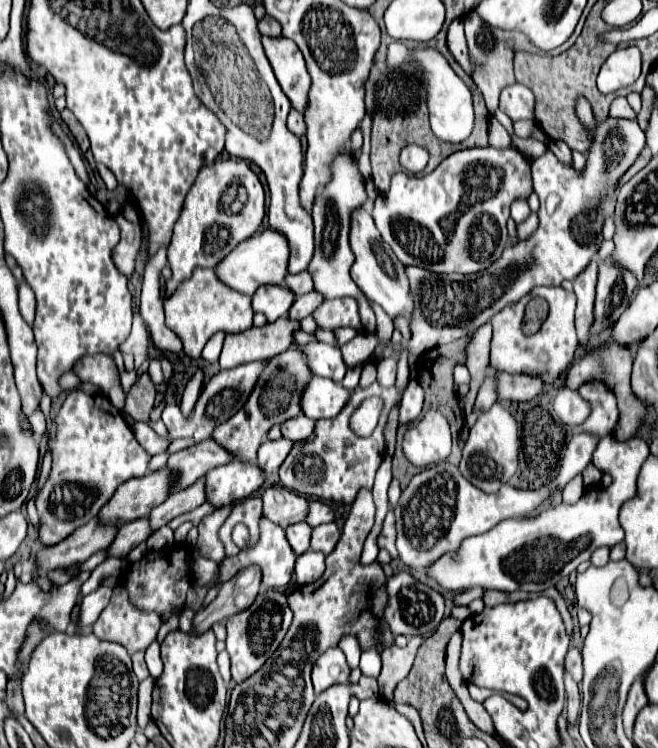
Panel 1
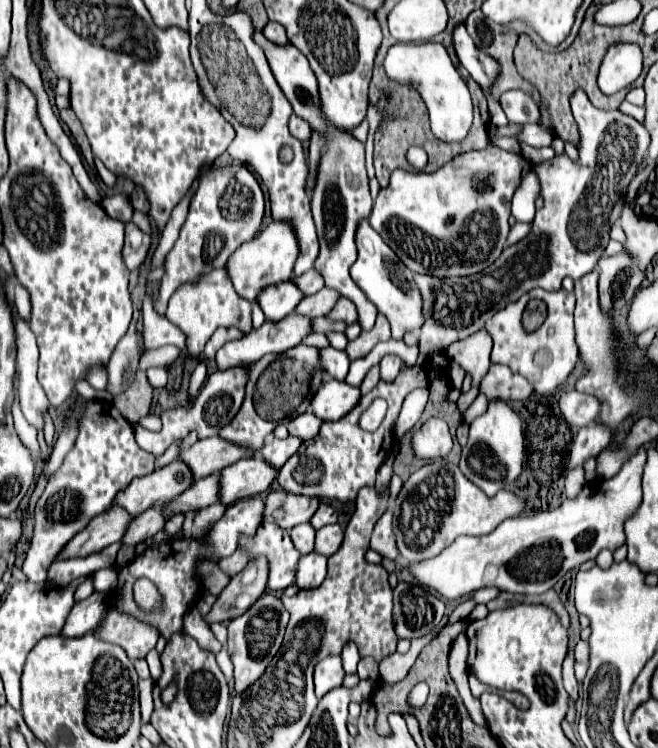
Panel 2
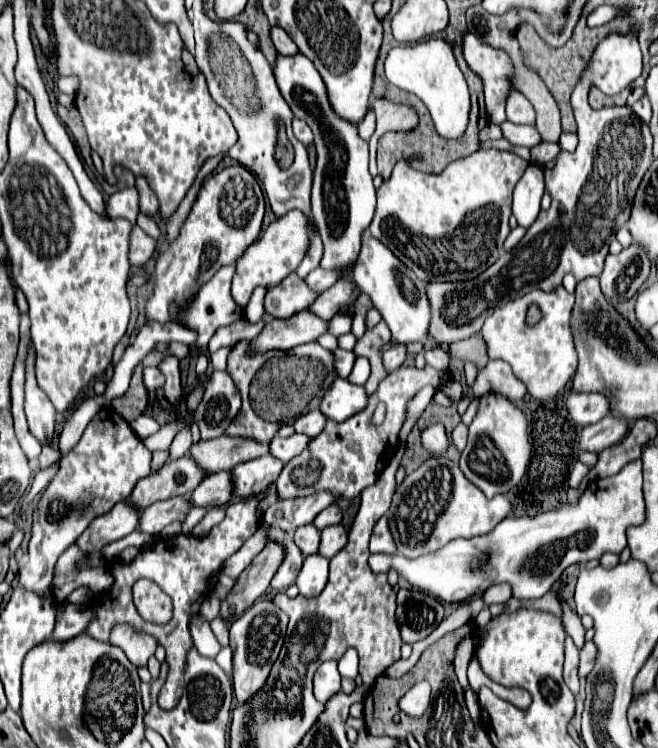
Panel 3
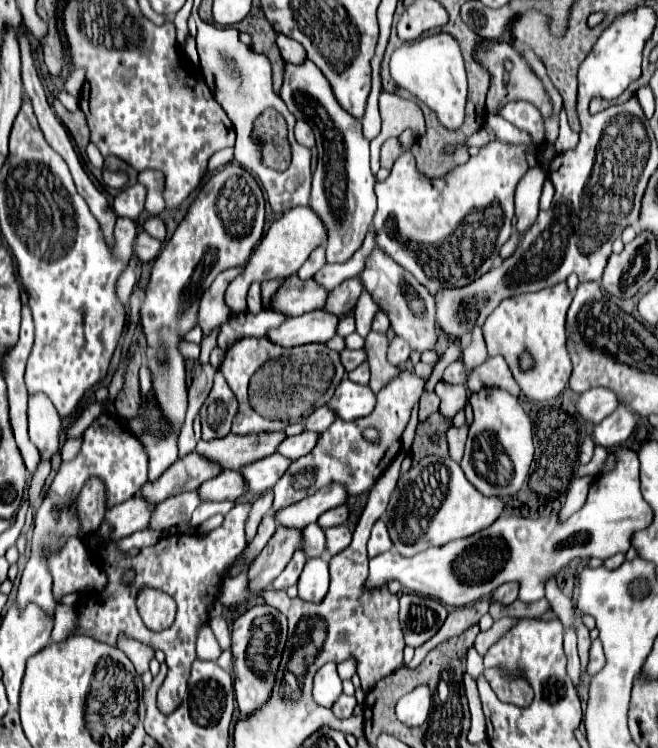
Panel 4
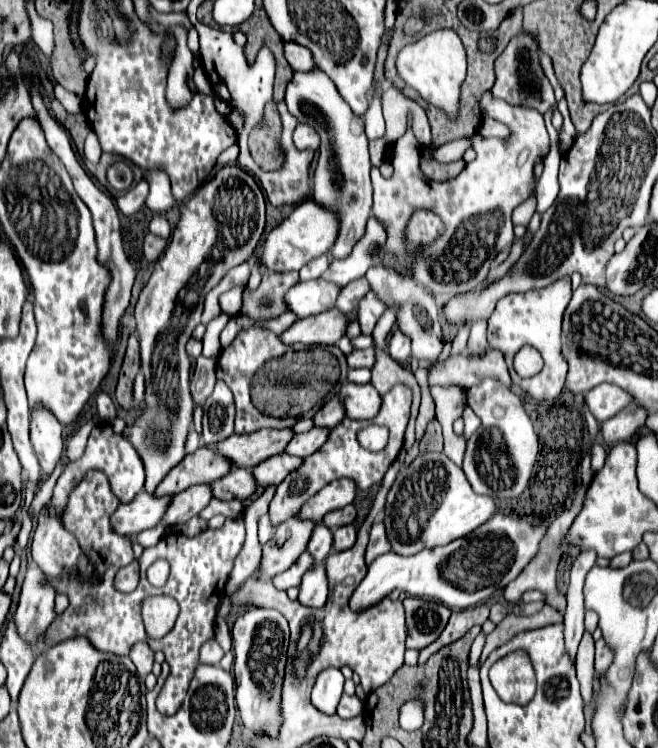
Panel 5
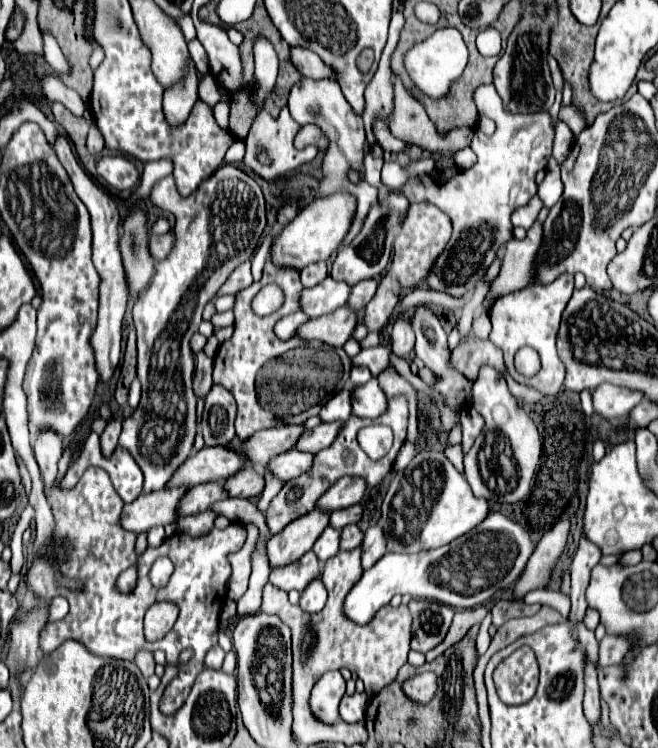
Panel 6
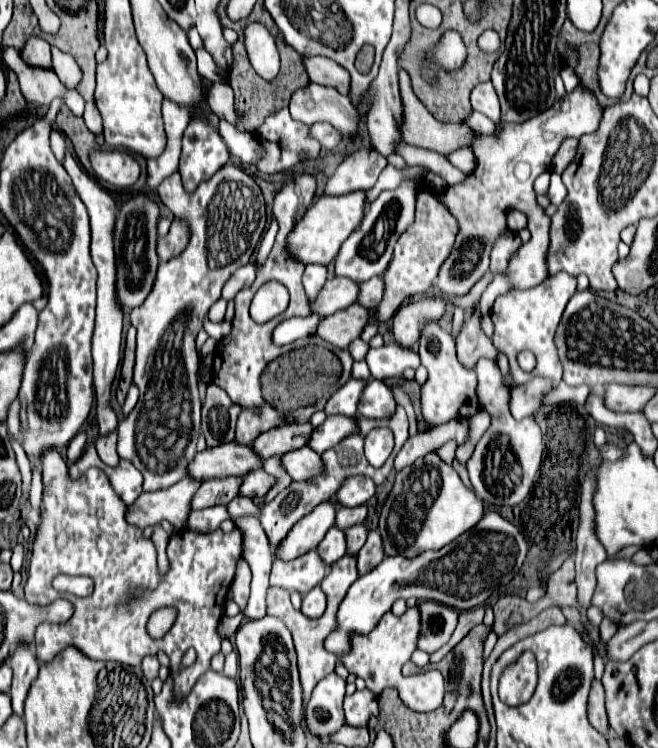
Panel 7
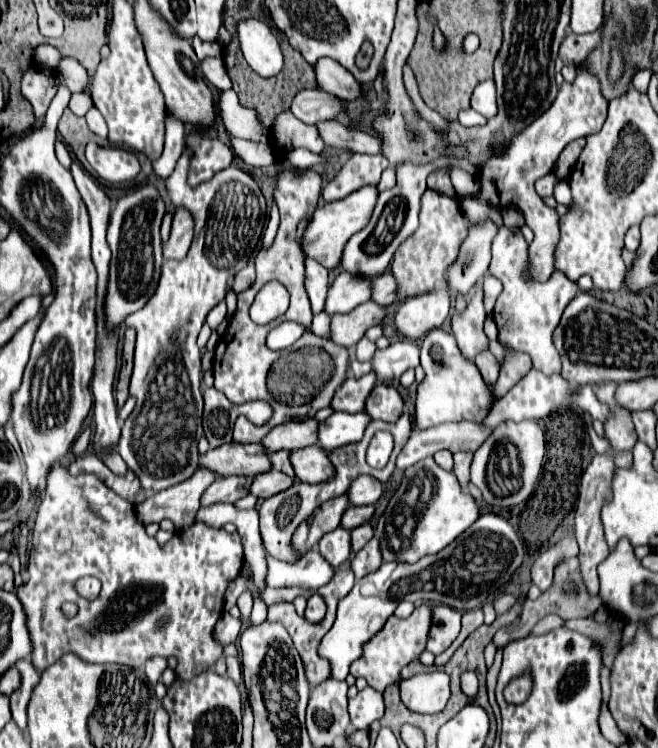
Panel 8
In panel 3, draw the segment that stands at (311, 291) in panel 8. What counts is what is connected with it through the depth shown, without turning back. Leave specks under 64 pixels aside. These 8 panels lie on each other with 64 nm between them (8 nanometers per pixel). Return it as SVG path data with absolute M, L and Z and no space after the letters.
M316 236L316 238L312 238L310 250L308 250L306 258L302 260L302 264L298 266L296 274L298 274L300 278L306 278L314 268L320 266L320 258L322 258L322 240L320 240L320 236Z

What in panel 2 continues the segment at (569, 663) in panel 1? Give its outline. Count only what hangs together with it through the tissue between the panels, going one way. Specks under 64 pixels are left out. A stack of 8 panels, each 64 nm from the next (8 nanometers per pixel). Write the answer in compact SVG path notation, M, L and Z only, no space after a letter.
M582 634L582 640L574 646L576 650L576 678L582 682L584 680L584 674L588 670L588 642L586 642L586 636Z

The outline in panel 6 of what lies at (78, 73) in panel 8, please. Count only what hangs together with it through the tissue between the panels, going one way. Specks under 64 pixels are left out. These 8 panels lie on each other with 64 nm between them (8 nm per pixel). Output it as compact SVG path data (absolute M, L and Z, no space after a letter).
M42 34L42 38L44 38L44 60L54 68L54 72L58 74L58 76L64 76L64 74L68 74L68 70L70 70L70 66L68 66L68 60L62 56L62 50L60 50L60 46L52 40L52 36L50 34Z

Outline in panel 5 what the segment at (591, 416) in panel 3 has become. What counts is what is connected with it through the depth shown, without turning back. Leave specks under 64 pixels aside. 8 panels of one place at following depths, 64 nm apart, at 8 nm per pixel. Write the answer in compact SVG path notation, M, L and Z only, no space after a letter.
M600 384L600 386L592 388L584 398L586 398L590 412L600 422L612 418L612 414L618 414L620 410L624 410L624 406L630 406L634 402L632 394L628 394L626 390L620 390L620 386L612 386L612 384Z

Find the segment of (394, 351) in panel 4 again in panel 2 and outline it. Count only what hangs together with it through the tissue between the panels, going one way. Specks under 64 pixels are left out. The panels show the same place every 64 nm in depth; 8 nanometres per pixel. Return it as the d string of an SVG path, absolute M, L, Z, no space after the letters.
M388 354L380 360L380 374L382 374L382 380L394 380L398 376L402 368L402 358L400 356L394 356L394 354Z

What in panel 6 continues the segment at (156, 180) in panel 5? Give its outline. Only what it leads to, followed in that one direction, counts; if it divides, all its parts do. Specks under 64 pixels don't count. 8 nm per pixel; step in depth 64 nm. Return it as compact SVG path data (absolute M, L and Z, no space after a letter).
M232 164L220 166L220 176L210 176L204 180L194 194L188 198L180 196L176 190L174 176L166 176L150 192L150 200L176 216L176 246L170 256L156 264L156 274L148 286L148 290L134 304L134 326L138 334L138 380L142 384L142 398L138 408L122 422L122 434L118 446L128 450L136 464L144 474L144 492L154 492L166 488L172 480L172 474L180 468L180 464L190 456L196 436L196 394L192 390L194 378L194 354L190 348L190 338L198 332L202 322L204 306L216 296L220 286L232 274L232 270L254 256L258 248L258 240L266 226L266 210L264 196L260 186L240 168Z

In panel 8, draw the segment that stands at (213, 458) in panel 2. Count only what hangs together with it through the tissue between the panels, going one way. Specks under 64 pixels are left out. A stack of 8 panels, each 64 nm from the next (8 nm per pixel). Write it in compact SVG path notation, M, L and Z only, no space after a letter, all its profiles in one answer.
M316 418L306 420L288 420L280 426L276 426L264 440L264 448L268 452L278 450L300 450L306 446L312 446L318 442L318 426L320 422Z

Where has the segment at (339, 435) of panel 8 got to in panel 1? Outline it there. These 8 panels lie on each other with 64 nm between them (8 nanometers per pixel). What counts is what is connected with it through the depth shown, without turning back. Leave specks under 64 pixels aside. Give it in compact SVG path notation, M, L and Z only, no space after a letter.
M288 438L280 440L266 440L258 450L258 464L266 474L272 474L278 470L278 466L284 462L284 458L290 454L294 442L288 442Z

